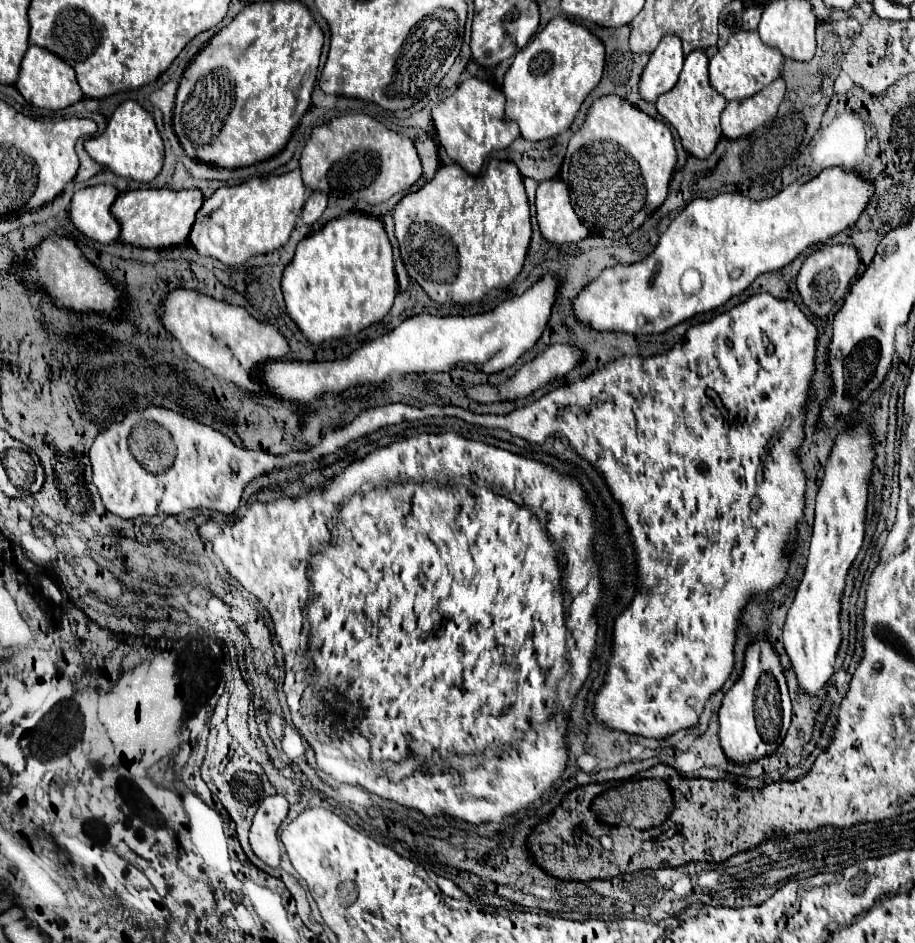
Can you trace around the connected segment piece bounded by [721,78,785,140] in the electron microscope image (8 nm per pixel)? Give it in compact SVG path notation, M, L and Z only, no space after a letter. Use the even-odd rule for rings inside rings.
M777 78L773 84L763 88L753 98L741 102L737 100L727 102L721 116L723 136L737 140L767 126L777 116L777 108L783 96L785 96L785 82L783 78Z

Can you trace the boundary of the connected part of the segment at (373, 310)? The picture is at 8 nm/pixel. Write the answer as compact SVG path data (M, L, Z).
M353 212L343 218L335 218L327 222L319 232L303 238L281 278L287 312L311 344L355 336L363 328L381 322L393 306L397 286L399 284L393 266L393 248L389 244L385 226L379 218L363 212Z

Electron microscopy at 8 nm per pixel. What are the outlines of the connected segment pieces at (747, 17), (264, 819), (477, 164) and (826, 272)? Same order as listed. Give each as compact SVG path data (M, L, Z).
M751 6L751 8L747 8L745 14L743 14L743 28L745 28L745 30L757 30L759 20L761 20L761 10L755 8L755 6Z
M269 796L259 804L259 810L253 818L253 826L249 830L249 842L257 858L261 858L267 866L279 868L281 848L277 830L285 820L289 804L283 796Z
M477 78L465 80L453 96L449 96L433 108L433 124L437 130L439 144L445 148L447 156L471 176L475 176L481 170L491 150L503 150L519 136L517 124L505 122L503 116L505 96L501 94L501 90Z
M825 244L805 258L805 262L797 274L797 292L813 316L825 318L831 312L835 302L839 302L839 298L843 298L851 280L855 278L857 266L859 266L857 252L855 252L855 248L851 248L847 244L841 244L841 246Z

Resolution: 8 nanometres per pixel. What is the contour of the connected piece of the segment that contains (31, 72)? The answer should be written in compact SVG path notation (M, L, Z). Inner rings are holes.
M29 46L29 50L25 52L23 62L21 62L21 72L19 72L15 86L27 102L43 110L63 110L83 98L83 92L77 84L75 70L67 62L61 62L55 54L39 46Z

